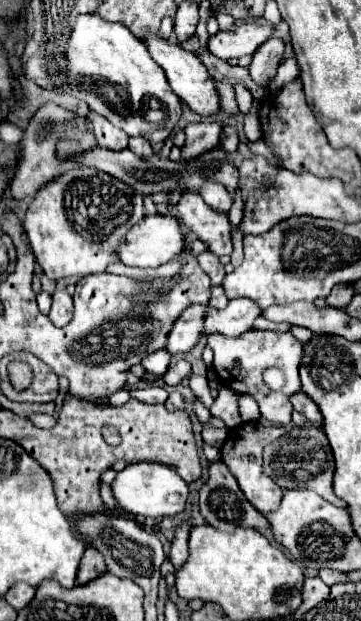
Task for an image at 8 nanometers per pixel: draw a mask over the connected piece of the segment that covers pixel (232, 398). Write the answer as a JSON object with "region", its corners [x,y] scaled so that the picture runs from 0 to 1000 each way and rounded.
{"region":[[[609,623],[609,636],[598,639],[593,652],[582,655],[582,668],[609,671],[632,691],[670,684],[670,675],[659,665],[659,633],[632,623]]]}

